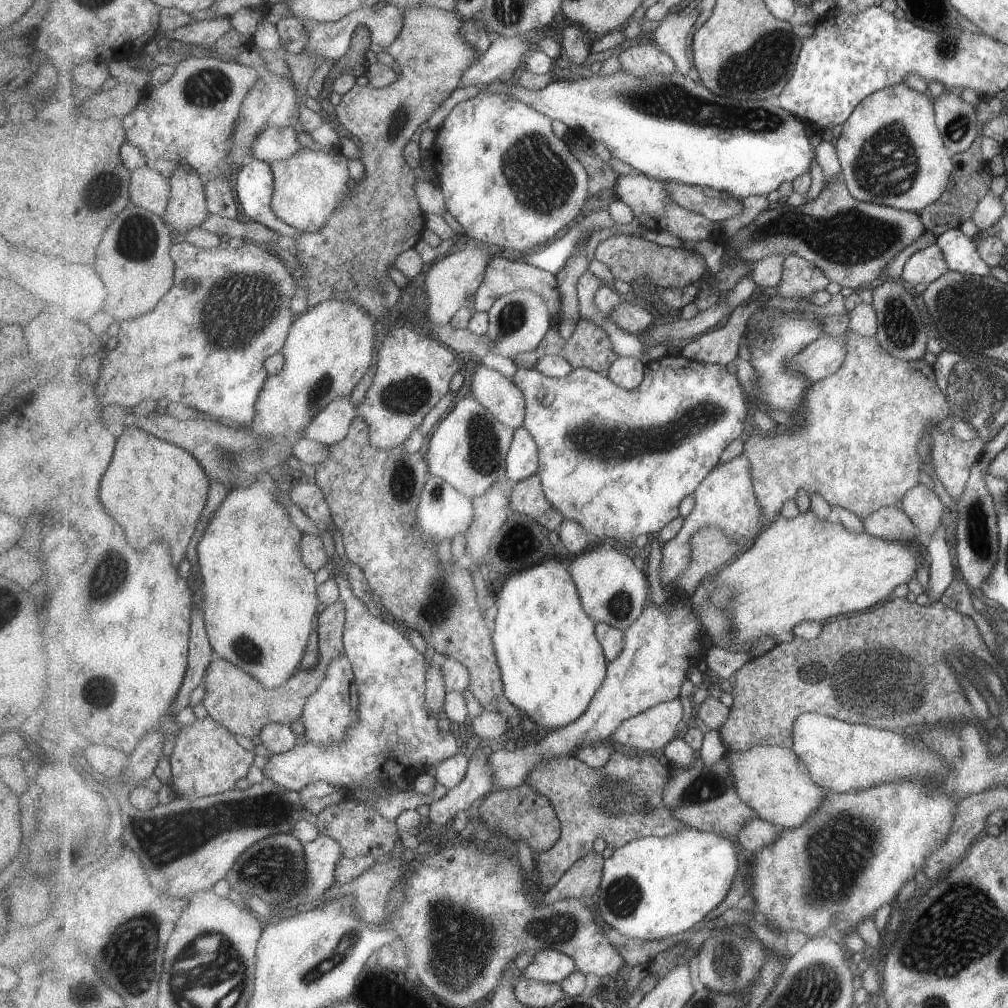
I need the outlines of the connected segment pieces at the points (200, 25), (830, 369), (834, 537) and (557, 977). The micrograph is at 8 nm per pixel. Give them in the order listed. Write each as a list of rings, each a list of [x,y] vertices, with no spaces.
[[[219,17],[212,20],[191,21],[189,26],[175,30],[173,36],[175,36],[175,41],[179,38],[179,40],[190,42],[193,46],[207,44],[208,47],[213,48],[215,42],[232,29],[231,18]]]
[[[845,334],[821,336],[801,354],[797,354],[797,358],[793,358],[789,370],[793,370],[795,374],[805,374],[813,383],[832,376],[847,360],[849,348],[845,340]]]
[[[806,510],[787,519],[778,515],[751,544],[732,562],[715,573],[715,582],[721,586],[737,586],[737,596],[733,606],[726,612],[732,617],[735,631],[734,644],[753,644],[761,636],[773,636],[777,642],[791,642],[795,638],[793,630],[799,622],[811,620],[825,624],[841,615],[861,613],[873,608],[875,603],[884,601],[898,585],[908,584],[916,578],[921,566],[929,566],[930,559],[925,549],[925,541],[915,534],[909,540],[889,540],[871,534],[849,532],[835,516],[822,520],[812,510]]]
[[[543,949],[534,953],[533,960],[524,969],[520,979],[533,979],[542,983],[561,983],[577,971],[574,958],[558,950]]]

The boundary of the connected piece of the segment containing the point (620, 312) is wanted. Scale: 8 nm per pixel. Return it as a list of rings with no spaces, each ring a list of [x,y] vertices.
[[[624,301],[621,306],[617,306],[611,317],[611,320],[624,332],[638,337],[642,337],[643,332],[647,332],[655,322],[658,322],[649,310]]]

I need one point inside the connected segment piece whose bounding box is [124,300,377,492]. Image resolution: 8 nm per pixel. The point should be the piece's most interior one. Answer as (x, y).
(330, 347)

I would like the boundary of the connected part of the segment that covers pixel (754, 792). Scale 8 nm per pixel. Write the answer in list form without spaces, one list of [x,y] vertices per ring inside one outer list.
[[[755,746],[745,752],[732,751],[730,769],[736,778],[739,796],[757,811],[759,818],[793,830],[805,824],[820,809],[827,790],[812,779],[808,766],[792,749],[781,746]]]

